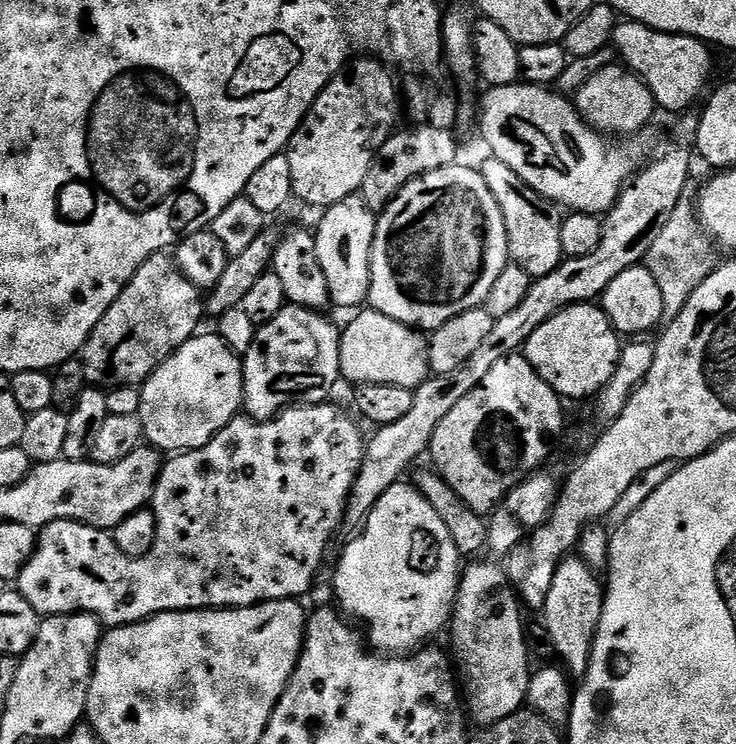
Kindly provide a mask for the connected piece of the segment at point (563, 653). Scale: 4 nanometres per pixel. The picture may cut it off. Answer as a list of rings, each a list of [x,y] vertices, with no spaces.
[[[579,558],[561,560],[554,576],[554,586],[550,586],[550,594],[546,598],[542,615],[548,627],[548,636],[556,643],[556,652],[560,655],[559,663],[573,677],[583,678],[592,658],[592,643],[595,642],[606,588],[601,577]]]

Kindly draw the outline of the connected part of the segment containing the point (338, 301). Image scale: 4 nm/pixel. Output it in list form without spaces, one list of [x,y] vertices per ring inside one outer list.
[[[349,198],[338,202],[323,213],[320,225],[314,228],[318,246],[318,262],[330,286],[330,298],[335,307],[356,310],[368,299],[370,290],[370,254],[376,233],[377,213],[364,205],[363,199]]]

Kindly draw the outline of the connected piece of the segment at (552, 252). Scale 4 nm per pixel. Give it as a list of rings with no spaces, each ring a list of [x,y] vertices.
[[[488,158],[482,165],[486,186],[494,194],[502,210],[508,234],[508,255],[532,277],[550,274],[565,259],[562,250],[562,212],[551,200],[535,192],[521,176],[514,174],[506,162]]]

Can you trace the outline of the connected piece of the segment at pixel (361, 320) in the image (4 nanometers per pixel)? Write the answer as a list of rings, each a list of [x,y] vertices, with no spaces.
[[[360,310],[340,334],[340,374],[352,386],[361,384],[389,384],[417,389],[430,375],[428,340],[423,331],[408,324],[394,322],[386,314]]]

